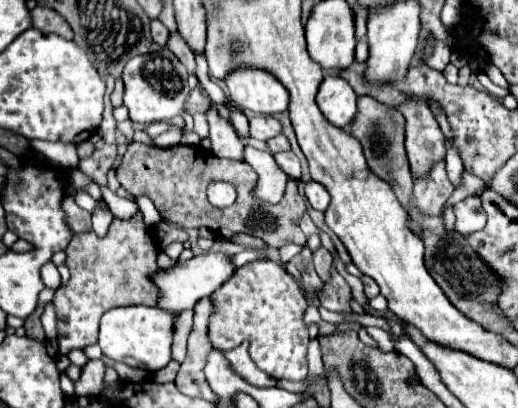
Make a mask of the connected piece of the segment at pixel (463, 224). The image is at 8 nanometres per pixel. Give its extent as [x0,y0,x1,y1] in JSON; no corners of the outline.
[455,198,487,236]

